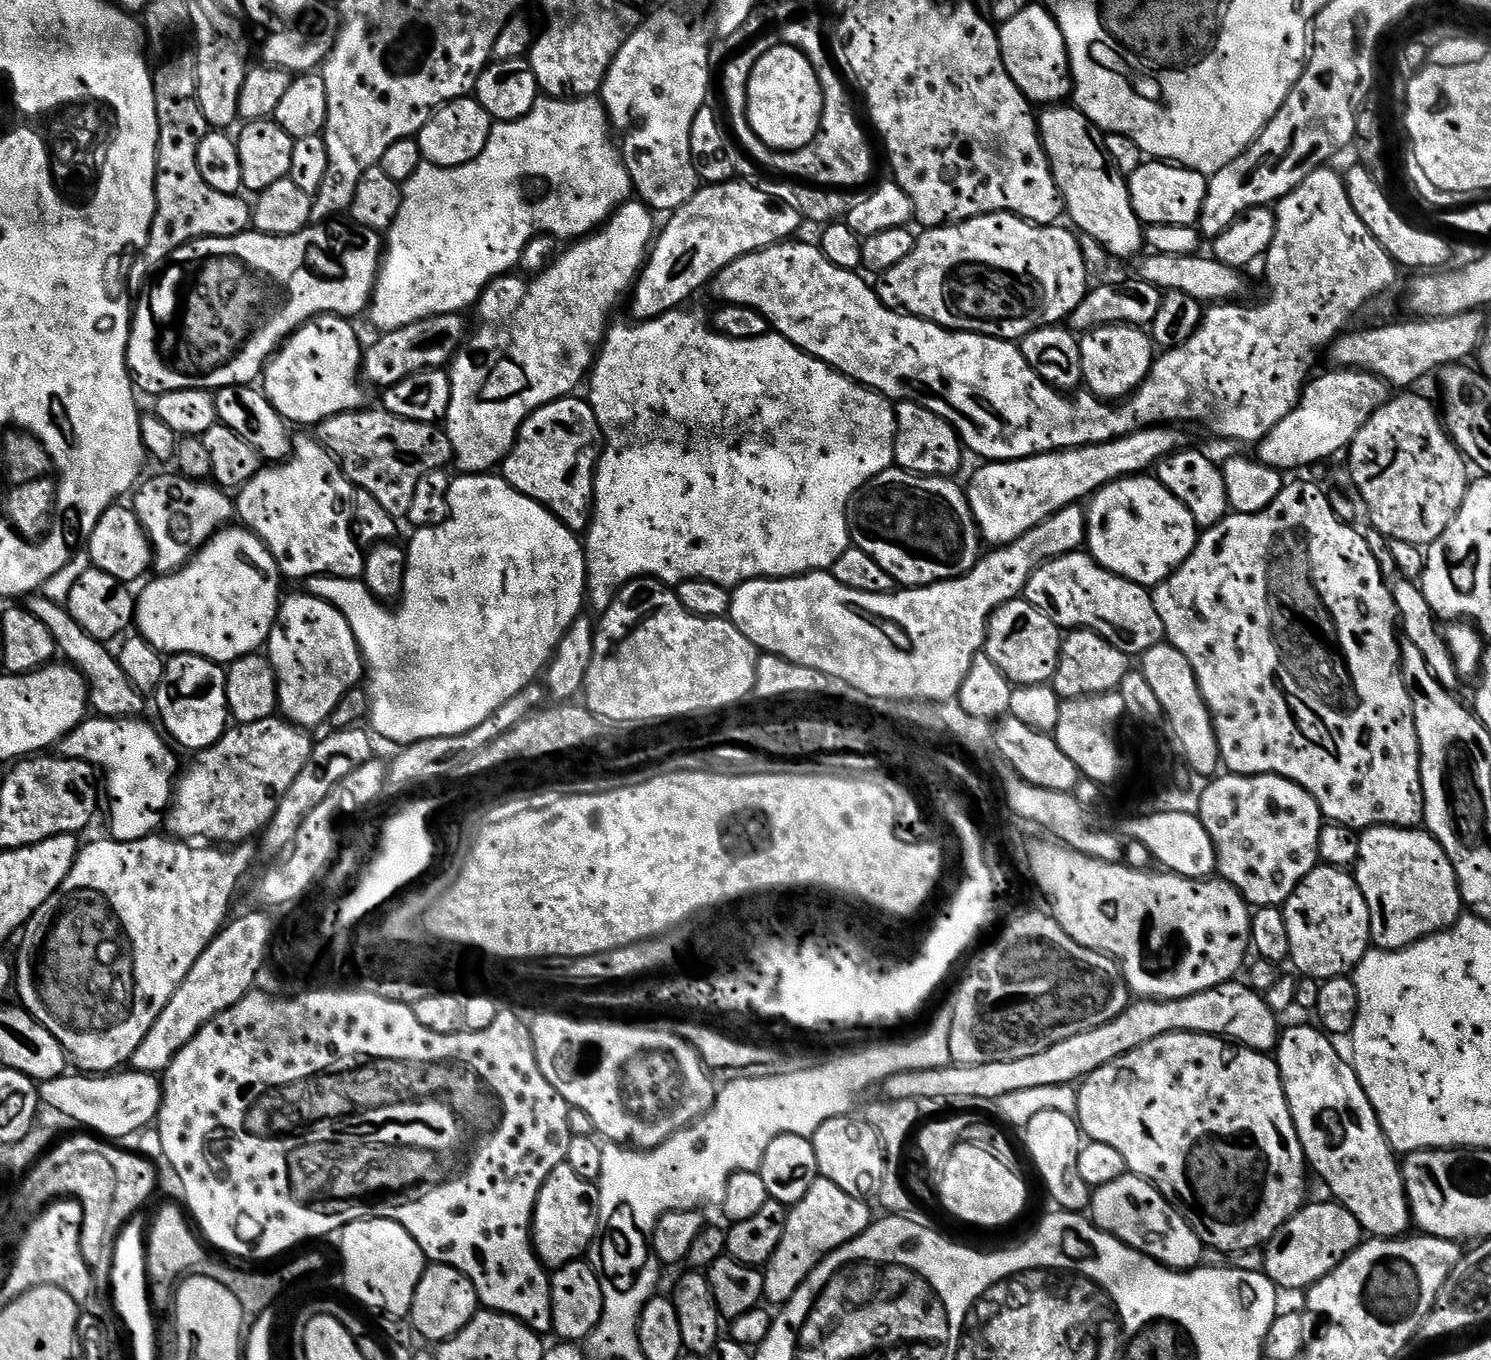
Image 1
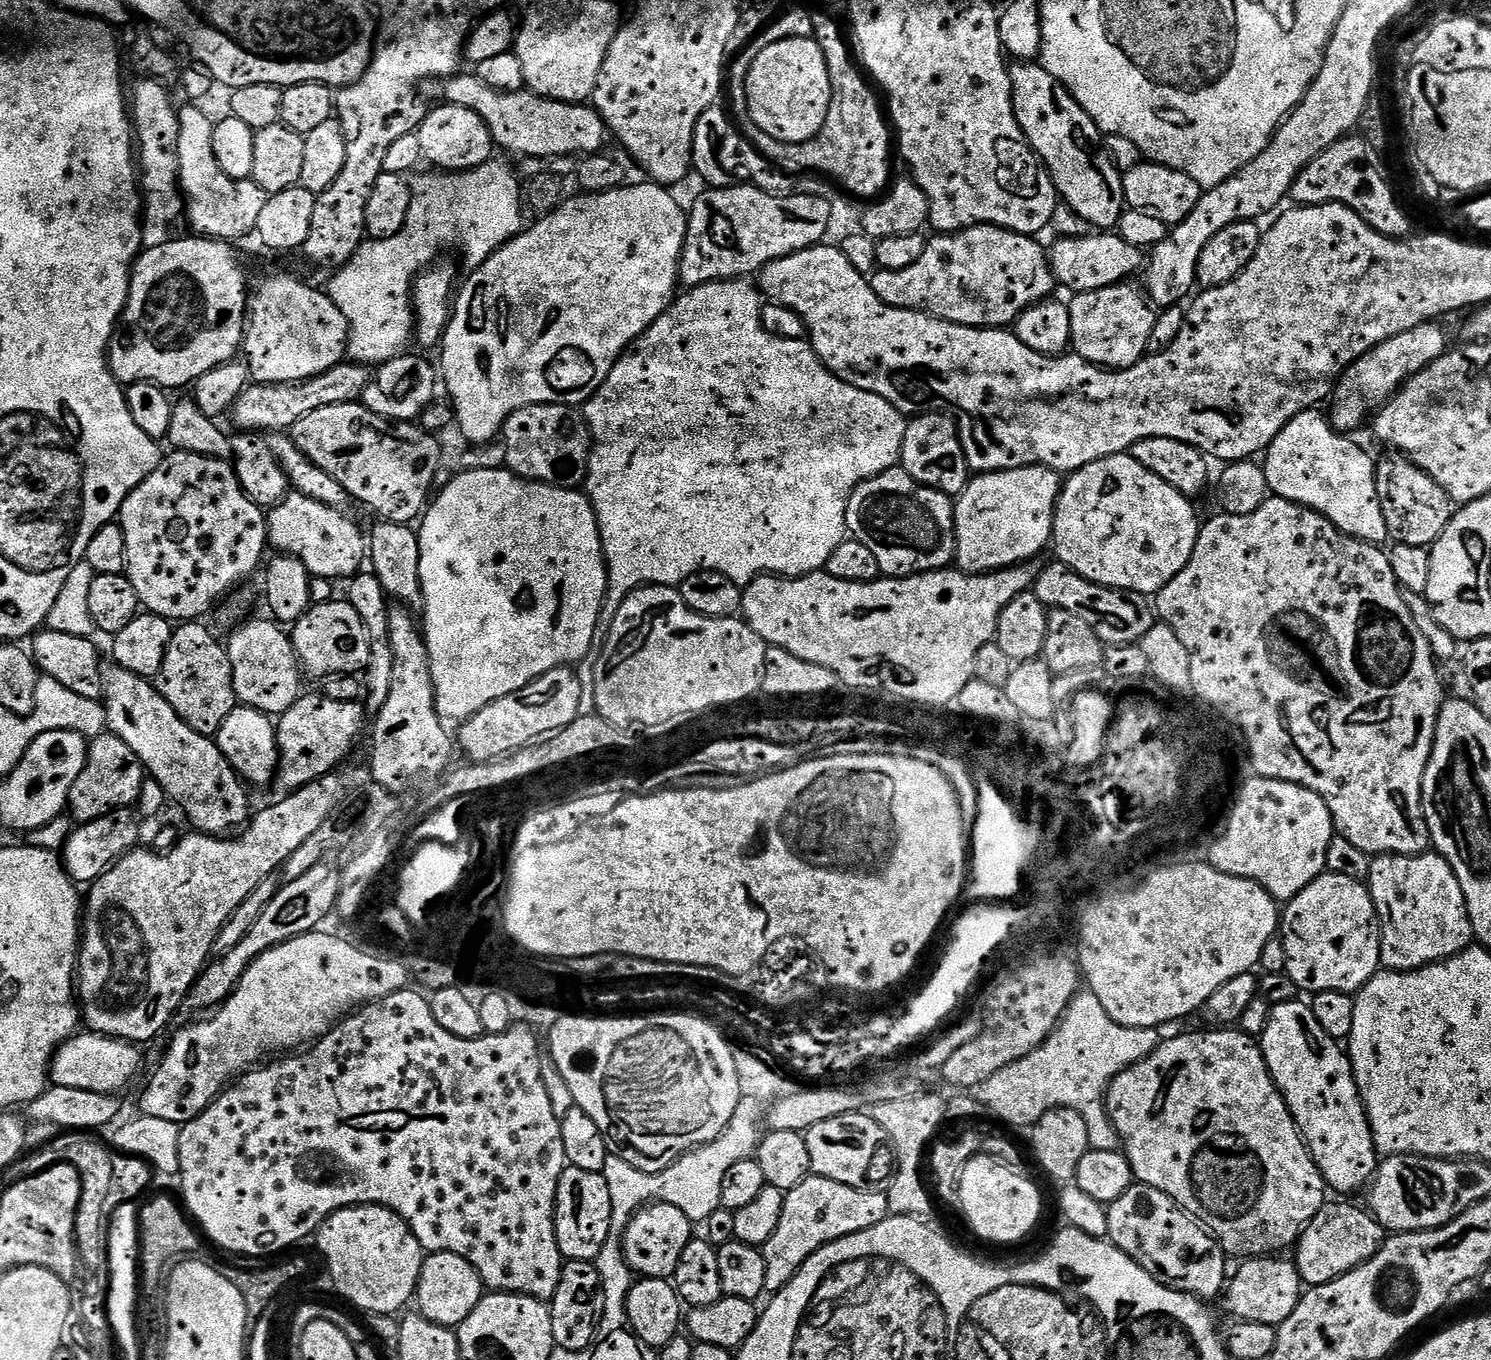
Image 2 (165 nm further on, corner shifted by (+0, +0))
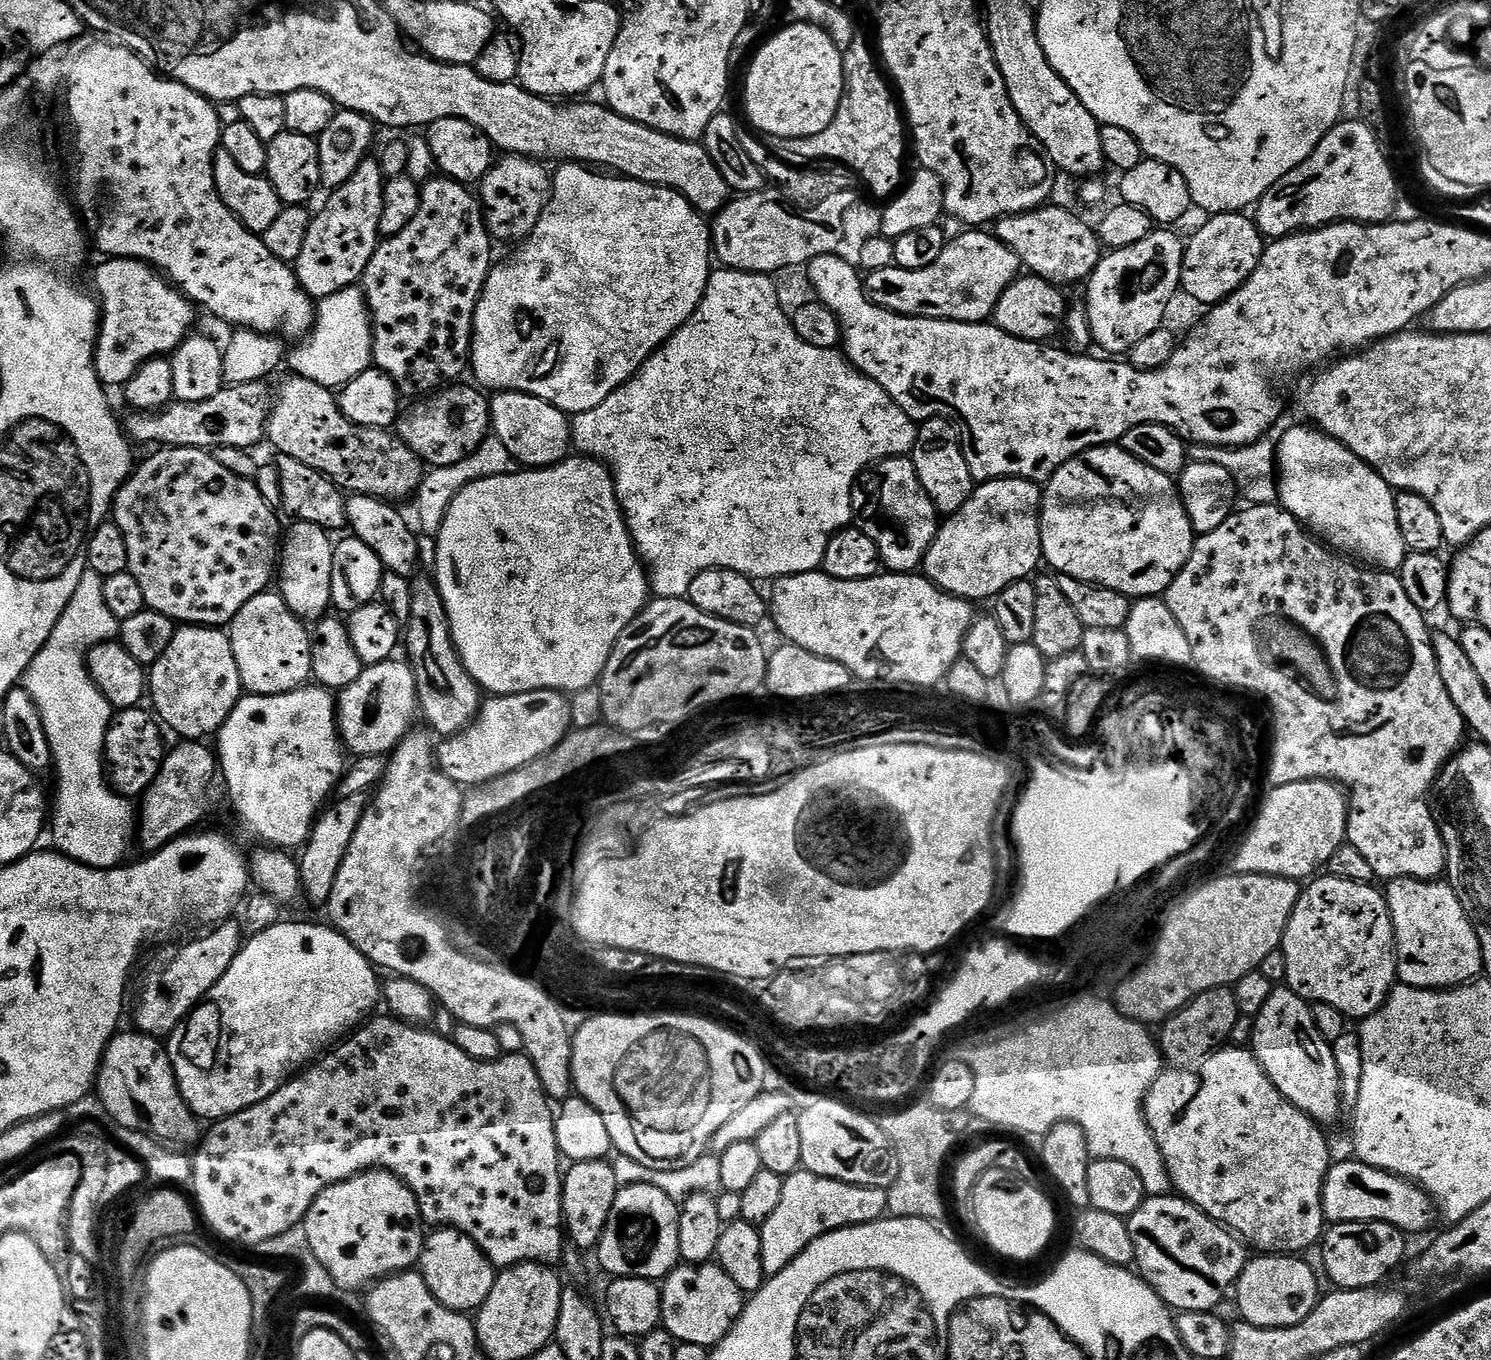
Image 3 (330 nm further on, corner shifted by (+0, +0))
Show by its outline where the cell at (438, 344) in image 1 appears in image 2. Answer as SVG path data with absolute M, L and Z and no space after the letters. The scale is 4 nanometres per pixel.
M341 362L330 370L318 374L309 380L293 384L258 384L245 388L232 407L230 419L237 424L237 429L251 430L257 434L274 432L287 433L306 414L322 410L322 406L342 406L363 401L366 386L372 381L373 369L367 364Z

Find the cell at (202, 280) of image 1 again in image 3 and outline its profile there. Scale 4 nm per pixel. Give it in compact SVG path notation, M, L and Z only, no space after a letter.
M108 258L103 262L105 264L96 268L95 295L100 309L100 328L94 363L101 384L123 386L141 364L167 357L176 351L183 340L188 339L193 331L197 309L179 288L169 283L151 264L119 258Z

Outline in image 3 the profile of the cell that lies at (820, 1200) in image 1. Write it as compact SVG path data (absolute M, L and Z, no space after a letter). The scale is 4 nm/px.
M803 1170L784 1177L782 1203L774 1214L759 1225L762 1238L762 1266L768 1278L779 1277L780 1271L798 1254L805 1252L818 1238L843 1228L853 1228L881 1219L888 1212L888 1189L854 1186L834 1178L822 1178Z

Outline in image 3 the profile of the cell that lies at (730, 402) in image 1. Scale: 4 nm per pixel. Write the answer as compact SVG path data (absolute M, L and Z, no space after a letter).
M721 267L719 270L713 271L712 275L708 277L708 285L702 294L702 302L698 306L698 310L694 310L694 314L690 314L687 322L632 375L631 380L622 384L618 390L614 390L610 394L610 398L606 398L606 402L602 402L602 406L594 406L594 410L578 412L571 417L570 440L579 455L590 456L593 460L602 461L611 471L612 481L616 487L616 497L620 503L620 513L624 516L624 525L627 526L628 533L632 536L632 543L636 546L636 554L640 559L640 563L644 565L647 571L651 591L659 599L678 600L687 597L690 590L690 582L696 575L702 570L710 570L711 568L734 570L738 574L749 576L749 578L757 582L763 582L763 580L775 582L781 576L793 576L794 574L806 574L807 572L817 571L823 565L826 558L826 546L830 546L832 535L836 532L841 532L843 528L849 527L853 523L852 487L856 485L856 480L859 478L860 473L871 468L878 461L885 460L891 456L908 456L916 441L917 427L917 421L911 420L906 414L906 410L902 410L902 406L898 406L898 402L894 402L894 398L890 398L890 394L886 394L886 390L882 390L882 386L878 386L878 382L874 382L866 374L859 372L849 362L848 357L844 355L843 351L834 348L810 346L806 342L802 342L802 338L798 338L798 334L792 325L791 315L778 302L778 295L775 294L775 282L771 275L763 272L735 272L732 268Z

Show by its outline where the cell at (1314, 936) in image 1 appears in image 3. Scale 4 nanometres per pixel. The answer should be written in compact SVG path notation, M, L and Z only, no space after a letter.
M1327 874L1313 879L1301 891L1292 917L1288 919L1282 951L1286 958L1287 987L1312 1004L1334 1006L1334 1010L1341 1012L1349 1021L1359 1022L1374 1014L1398 983L1396 939L1388 902L1385 893L1381 889L1379 892L1372 884L1346 882Z

